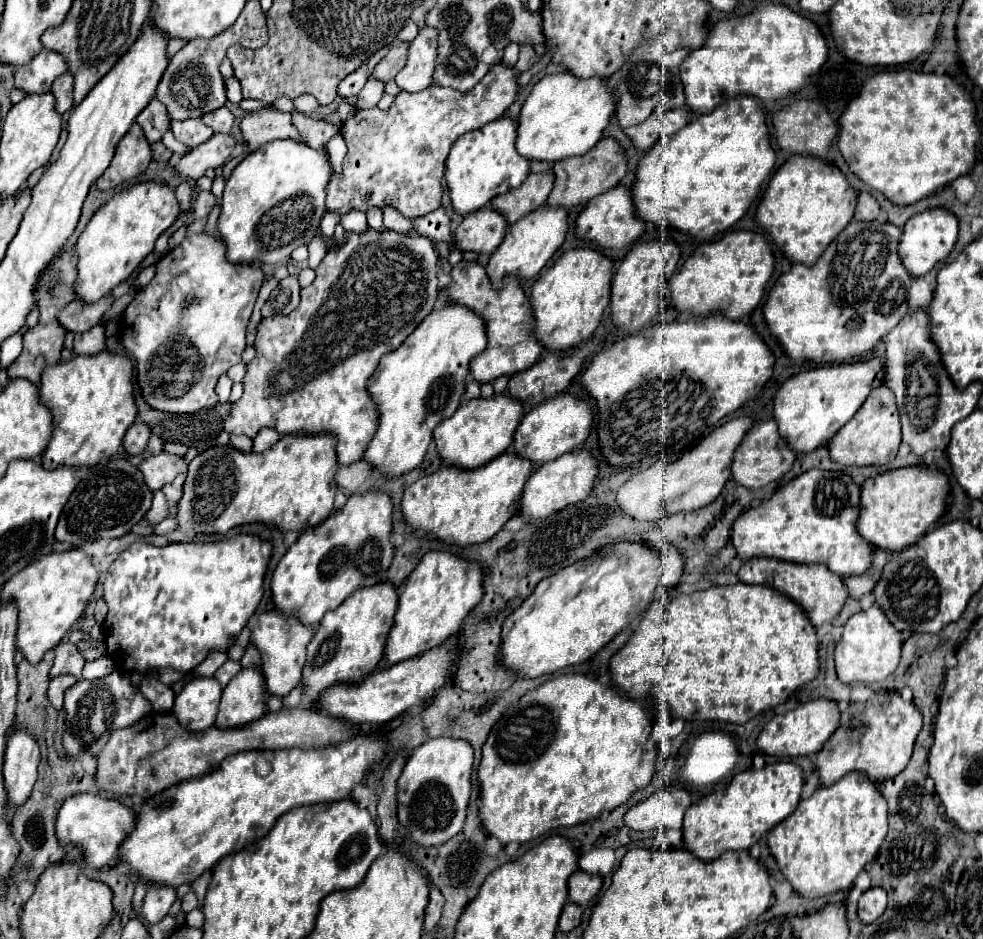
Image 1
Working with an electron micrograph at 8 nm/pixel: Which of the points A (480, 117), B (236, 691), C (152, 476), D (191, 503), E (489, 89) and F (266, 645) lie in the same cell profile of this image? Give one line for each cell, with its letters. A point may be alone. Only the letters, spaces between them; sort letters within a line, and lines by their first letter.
A E
B
C
D
F

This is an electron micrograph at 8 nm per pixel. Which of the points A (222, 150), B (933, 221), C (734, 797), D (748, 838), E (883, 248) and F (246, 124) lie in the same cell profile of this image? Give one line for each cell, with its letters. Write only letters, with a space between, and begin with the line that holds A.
A
B
C D
E
F

